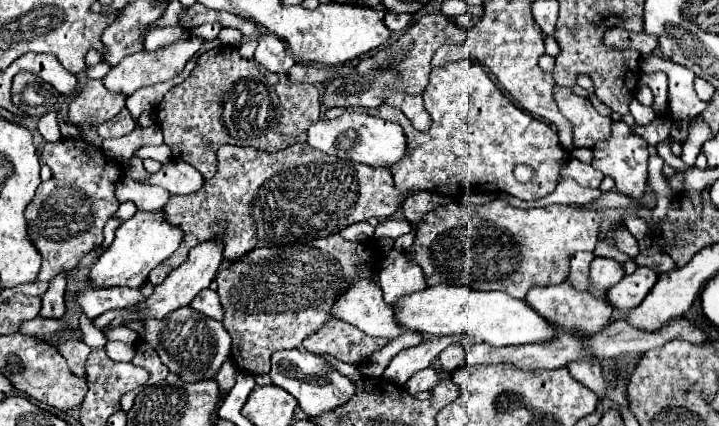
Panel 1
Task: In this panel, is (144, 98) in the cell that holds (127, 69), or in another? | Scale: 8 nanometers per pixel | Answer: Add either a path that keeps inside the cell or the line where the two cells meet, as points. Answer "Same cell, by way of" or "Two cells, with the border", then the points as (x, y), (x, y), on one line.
Two cells, with the border (127, 97), (132, 96), (142, 88), (148, 88), (174, 79), (184, 70), (190, 58), (200, 50), (203, 41)

